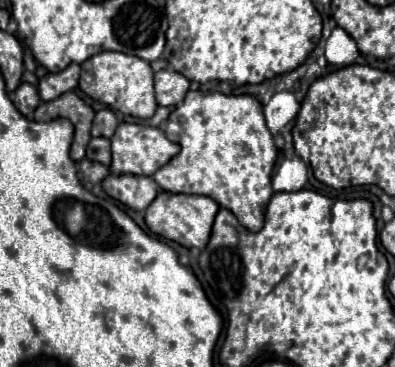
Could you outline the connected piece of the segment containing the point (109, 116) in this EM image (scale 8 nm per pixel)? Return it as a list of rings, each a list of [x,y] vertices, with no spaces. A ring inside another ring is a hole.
[[[104,108],[104,110],[96,112],[94,124],[92,124],[92,136],[110,138],[114,134],[114,130],[118,128],[118,124],[120,124],[118,116],[110,108]]]

